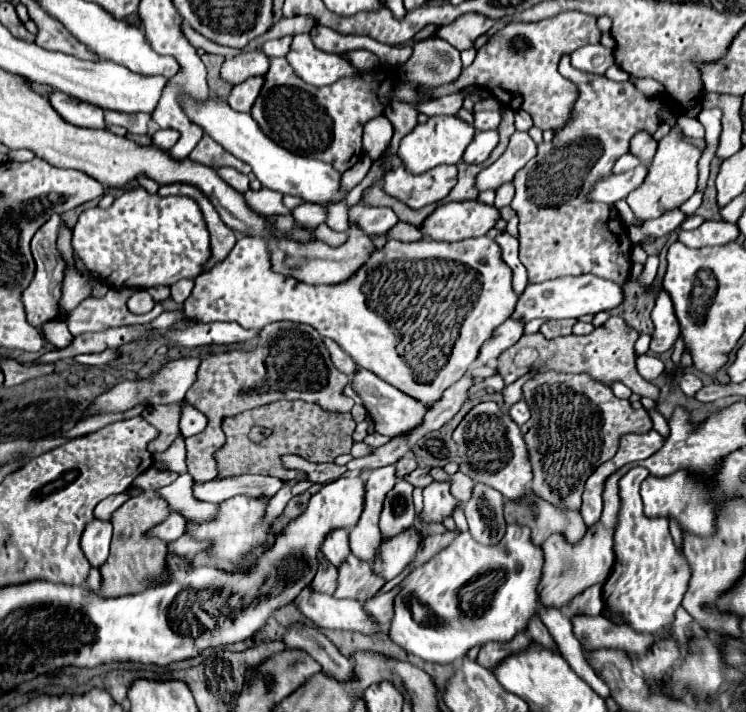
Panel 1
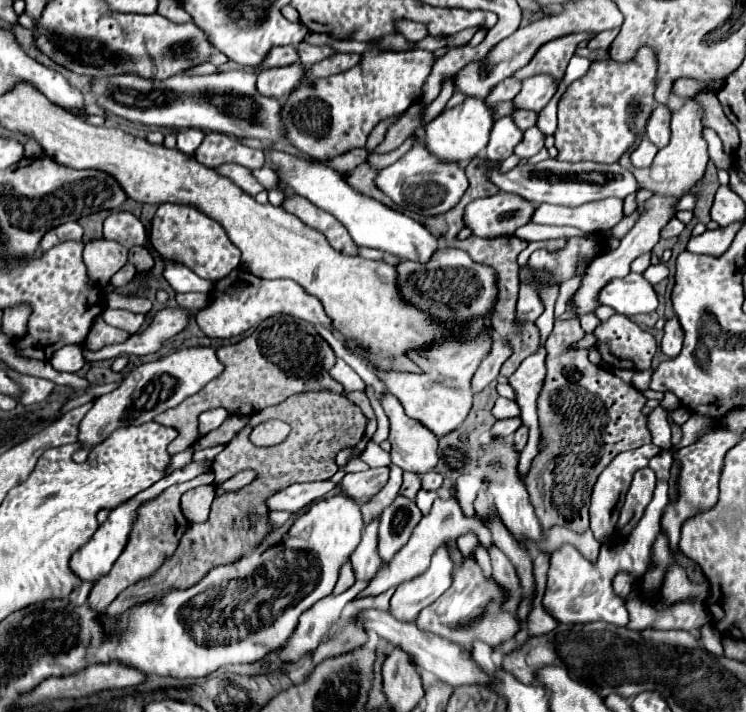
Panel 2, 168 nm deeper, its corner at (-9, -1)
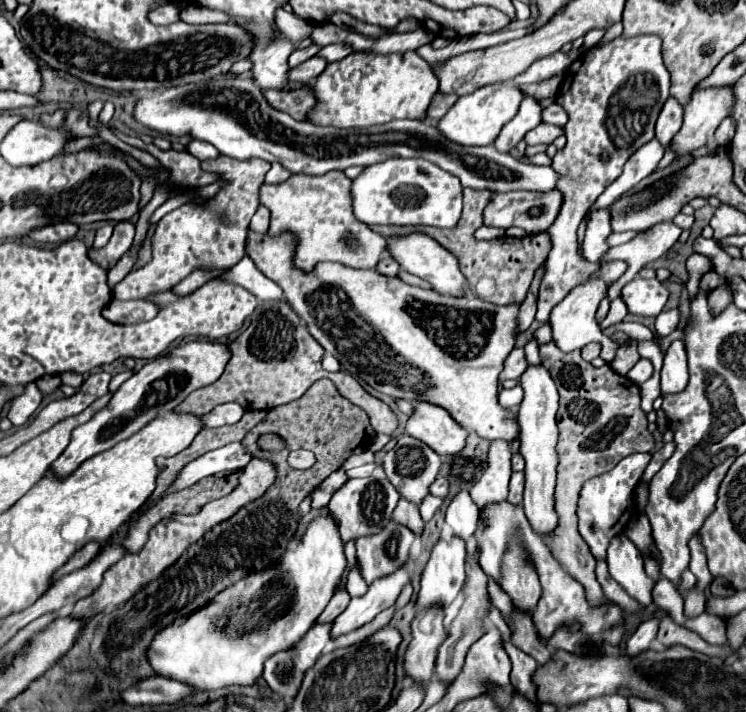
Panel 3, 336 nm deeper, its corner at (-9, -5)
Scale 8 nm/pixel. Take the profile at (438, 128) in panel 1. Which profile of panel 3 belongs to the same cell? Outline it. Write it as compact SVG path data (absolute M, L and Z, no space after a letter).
M493 83L479 87L475 93L459 97L459 101L447 111L447 115L439 121L439 131L447 135L447 139L459 145L489 145L497 139L503 125L509 123L523 101L523 91L511 83Z

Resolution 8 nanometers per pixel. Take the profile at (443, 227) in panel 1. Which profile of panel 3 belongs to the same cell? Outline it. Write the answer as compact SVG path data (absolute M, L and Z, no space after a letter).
M559 189L537 193L537 191L513 191L513 193L495 193L487 209L483 211L483 221L489 227L523 227L527 233L541 233L547 231L559 215L563 203L563 195Z

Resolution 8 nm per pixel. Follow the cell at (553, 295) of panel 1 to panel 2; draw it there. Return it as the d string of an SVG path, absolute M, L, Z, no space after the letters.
M629 273L623 279L611 279L597 295L599 305L609 305L621 315L651 313L657 309L657 293L637 273Z

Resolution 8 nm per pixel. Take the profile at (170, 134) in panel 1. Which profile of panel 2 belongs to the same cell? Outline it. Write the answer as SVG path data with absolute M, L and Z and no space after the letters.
M187 129L187 131L181 131L177 133L177 149L181 153L187 153L187 155L193 155L195 149L201 145L205 133L199 131L199 129Z

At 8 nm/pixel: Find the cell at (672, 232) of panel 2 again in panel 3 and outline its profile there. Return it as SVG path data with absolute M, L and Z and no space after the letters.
M667 221L667 223L657 223L653 227L649 227L647 231L639 233L637 237L633 237L631 241L623 243L623 245L611 247L609 253L603 256L603 261L610 261L610 259L621 259L627 263L627 270L608 290L609 299L615 299L623 285L629 283L637 271L659 259L661 255L665 255L673 245L675 241L679 239L681 235L681 227L677 227L673 221Z

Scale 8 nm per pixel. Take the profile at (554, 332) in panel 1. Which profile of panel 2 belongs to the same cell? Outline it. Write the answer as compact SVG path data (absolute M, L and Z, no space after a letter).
M557 319L555 327L545 343L547 349L547 375L543 389L537 399L537 413L539 413L539 429L541 429L541 445L543 449L537 453L537 457L531 463L531 469L525 475L527 491L531 495L531 503L535 507L535 513L541 521L543 531L547 531L553 525L569 527L577 533L583 533L589 529L589 501L593 493L593 485L601 471L613 461L615 455L621 451L637 449L651 441L649 429L647 429L647 417L641 413L645 405L645 397L635 389L625 385L619 377L615 377L611 371L593 367L588 357L587 349L576 351L576 361L563 361L565 347L569 343L575 343L583 337L583 329L577 319Z

